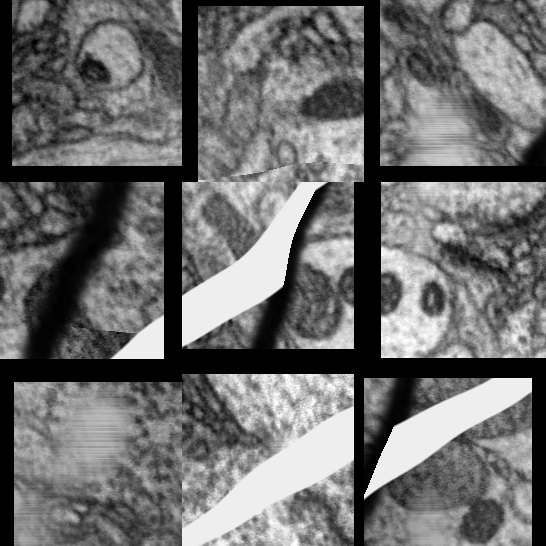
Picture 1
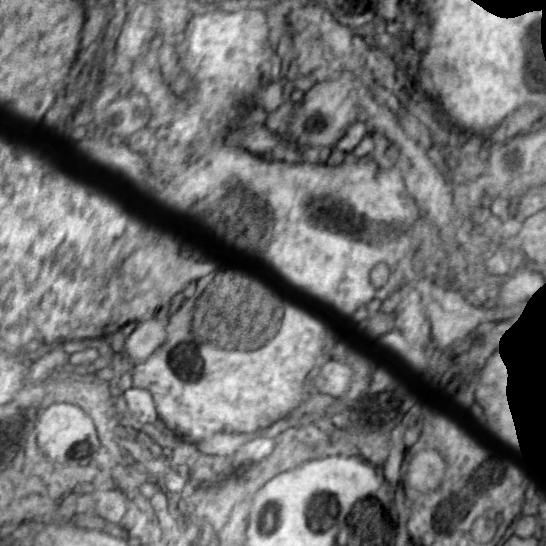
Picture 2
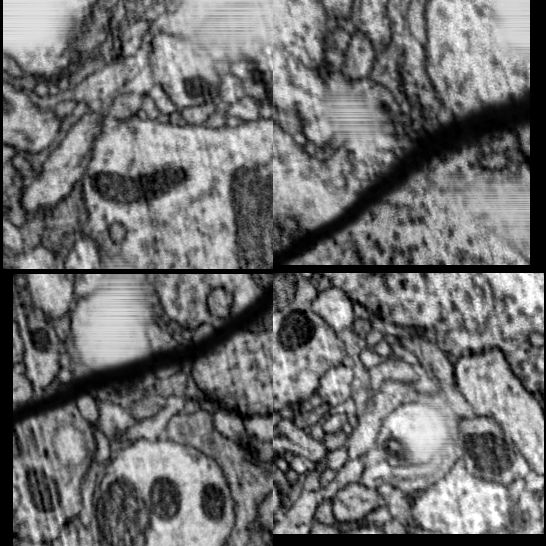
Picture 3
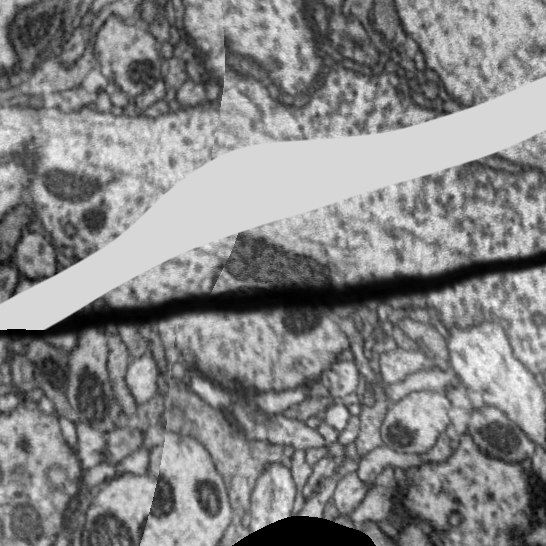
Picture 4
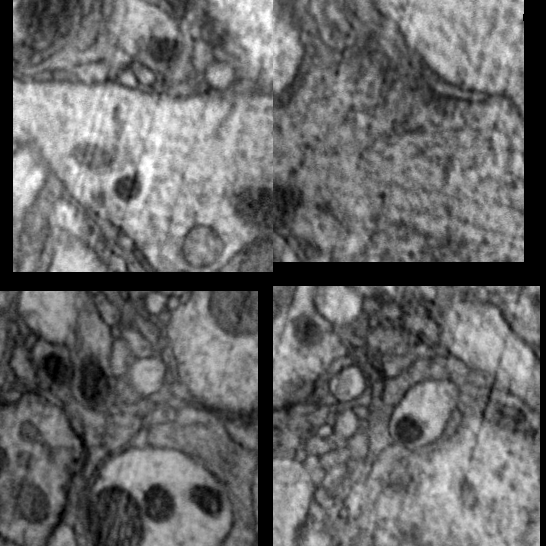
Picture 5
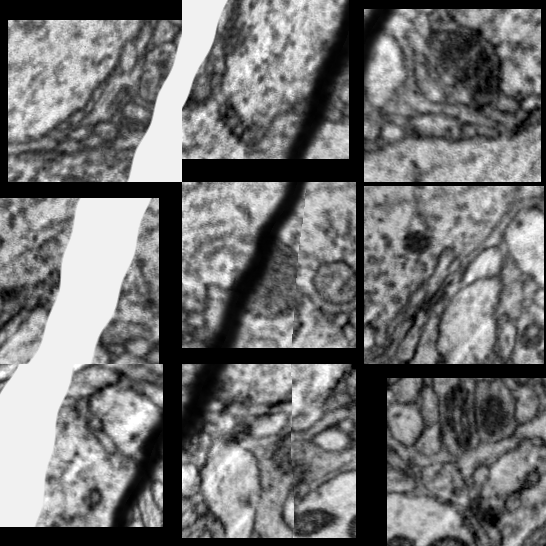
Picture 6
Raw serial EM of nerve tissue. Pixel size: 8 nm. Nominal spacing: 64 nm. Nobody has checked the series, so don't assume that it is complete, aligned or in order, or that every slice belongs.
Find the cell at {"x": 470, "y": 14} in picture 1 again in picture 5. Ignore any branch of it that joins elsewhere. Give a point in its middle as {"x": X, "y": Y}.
{"x": 65, "y": 222}

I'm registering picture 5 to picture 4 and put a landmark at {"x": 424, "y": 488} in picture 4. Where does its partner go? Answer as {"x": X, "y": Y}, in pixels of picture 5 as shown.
{"x": 436, "y": 478}

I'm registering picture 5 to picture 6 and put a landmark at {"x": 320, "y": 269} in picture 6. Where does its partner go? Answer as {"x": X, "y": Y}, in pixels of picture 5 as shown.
{"x": 216, "y": 232}

